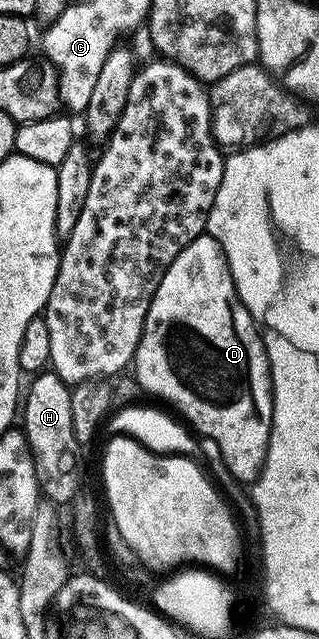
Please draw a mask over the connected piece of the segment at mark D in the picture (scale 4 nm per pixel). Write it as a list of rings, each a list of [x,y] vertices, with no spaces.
[[[198,236],[168,266],[148,306],[132,375],[143,393],[167,400],[199,437],[212,438],[239,482],[257,480],[270,441],[274,405],[270,363],[261,331],[236,294],[216,238]]]

